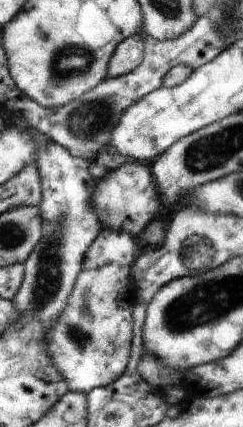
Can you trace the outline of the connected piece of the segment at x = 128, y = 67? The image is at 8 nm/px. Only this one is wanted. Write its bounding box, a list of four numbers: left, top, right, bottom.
[108,33,143,78]

